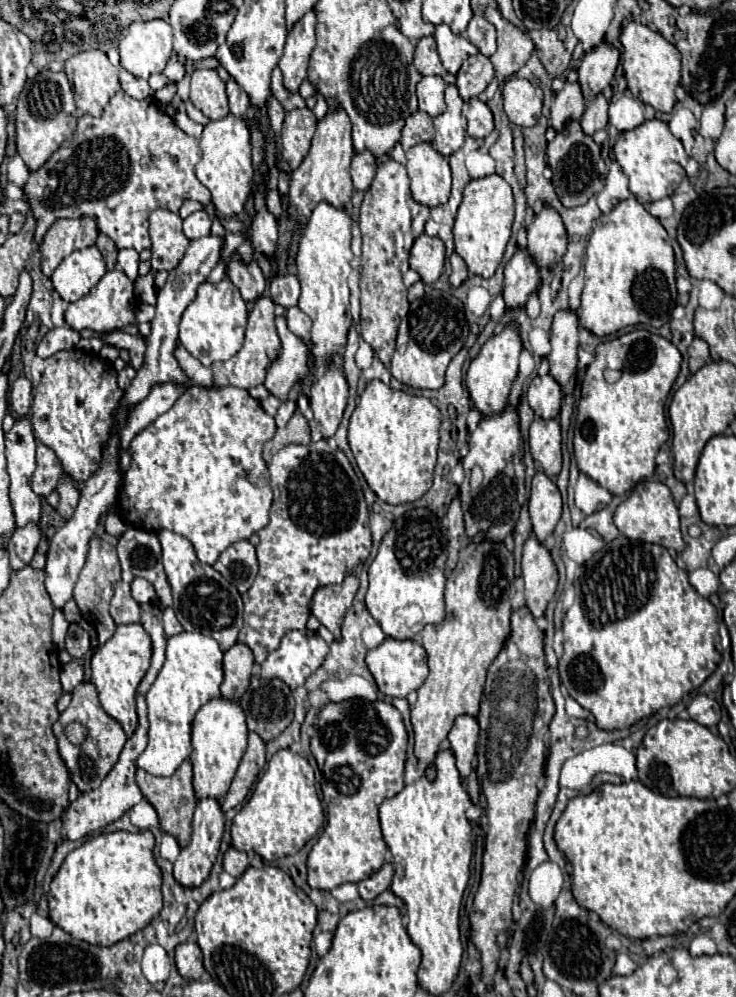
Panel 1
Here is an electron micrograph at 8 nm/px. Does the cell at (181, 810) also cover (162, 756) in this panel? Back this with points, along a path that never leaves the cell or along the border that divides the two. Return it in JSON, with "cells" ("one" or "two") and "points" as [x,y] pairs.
{"cells":"two","points":[[138,767],[152,775],[167,777],[173,775],[174,771],[185,760],[189,760]]}

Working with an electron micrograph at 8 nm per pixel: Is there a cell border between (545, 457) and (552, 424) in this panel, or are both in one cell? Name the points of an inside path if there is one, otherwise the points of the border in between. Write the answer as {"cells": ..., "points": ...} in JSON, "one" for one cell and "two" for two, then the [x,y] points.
{"cells":"one","points":[[551,449]]}

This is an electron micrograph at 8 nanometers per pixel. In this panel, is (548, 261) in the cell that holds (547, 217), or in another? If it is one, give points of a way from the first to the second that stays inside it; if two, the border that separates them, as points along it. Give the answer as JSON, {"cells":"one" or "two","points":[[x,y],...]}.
{"cells":"one","points":[[550,242]]}

